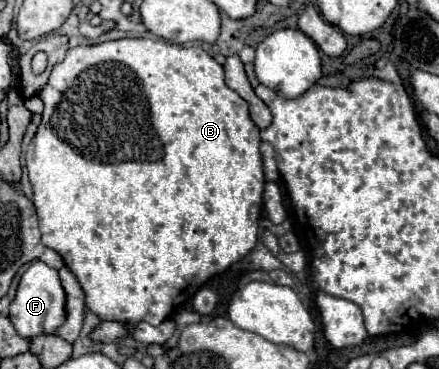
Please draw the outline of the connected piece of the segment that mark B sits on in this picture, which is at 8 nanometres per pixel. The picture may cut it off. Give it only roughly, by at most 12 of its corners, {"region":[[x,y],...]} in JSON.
{"region":[[195,45],[73,47],[27,153],[99,319],[255,247],[261,137]]}

